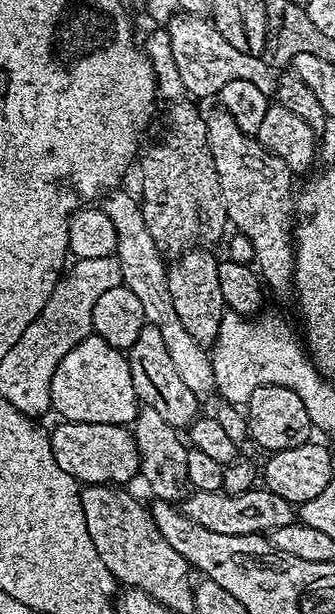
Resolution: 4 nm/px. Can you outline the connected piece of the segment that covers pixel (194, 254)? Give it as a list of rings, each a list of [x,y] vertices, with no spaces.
[[[196,248],[178,255],[167,267],[169,296],[173,300],[177,320],[181,320],[182,326],[197,344],[206,348],[210,348],[217,340],[217,328],[221,328],[221,316],[225,309],[219,263],[220,259],[214,258],[207,248]]]

